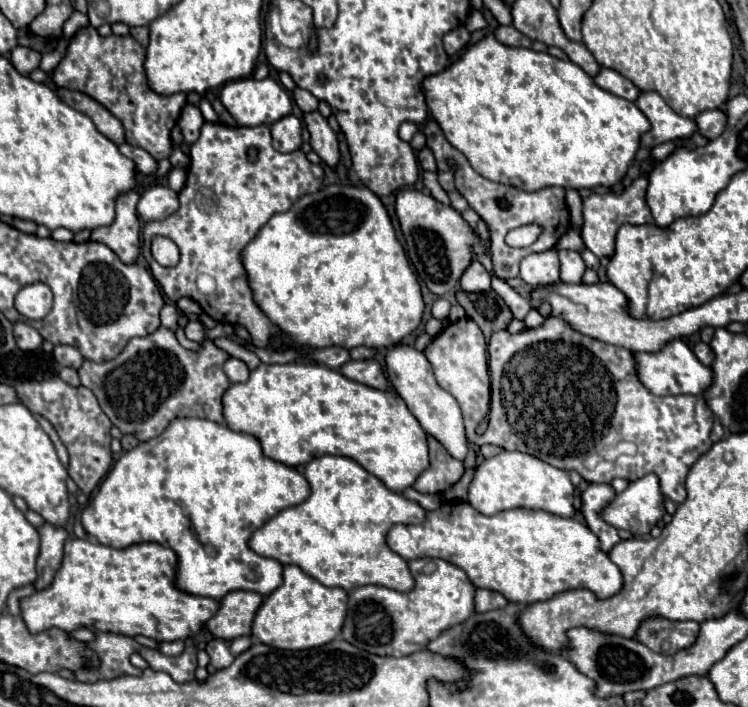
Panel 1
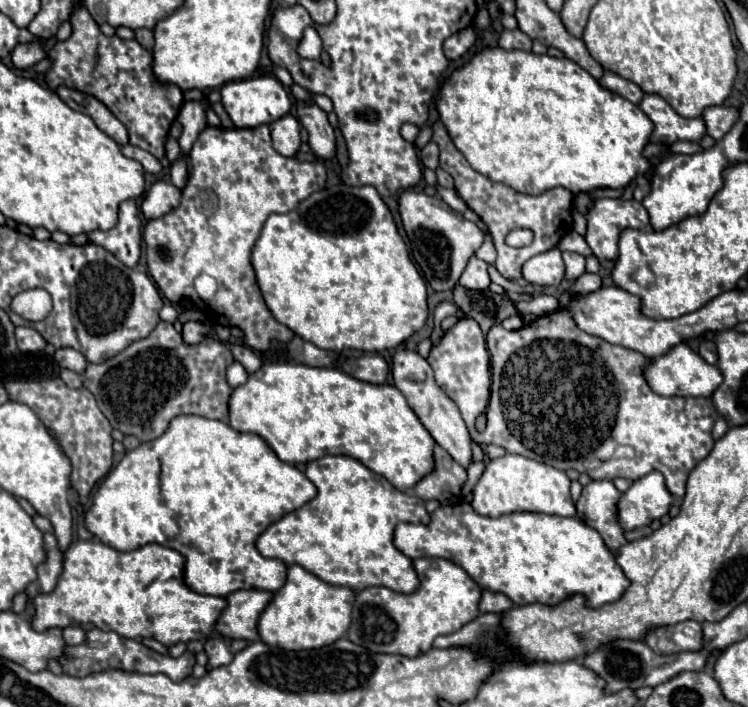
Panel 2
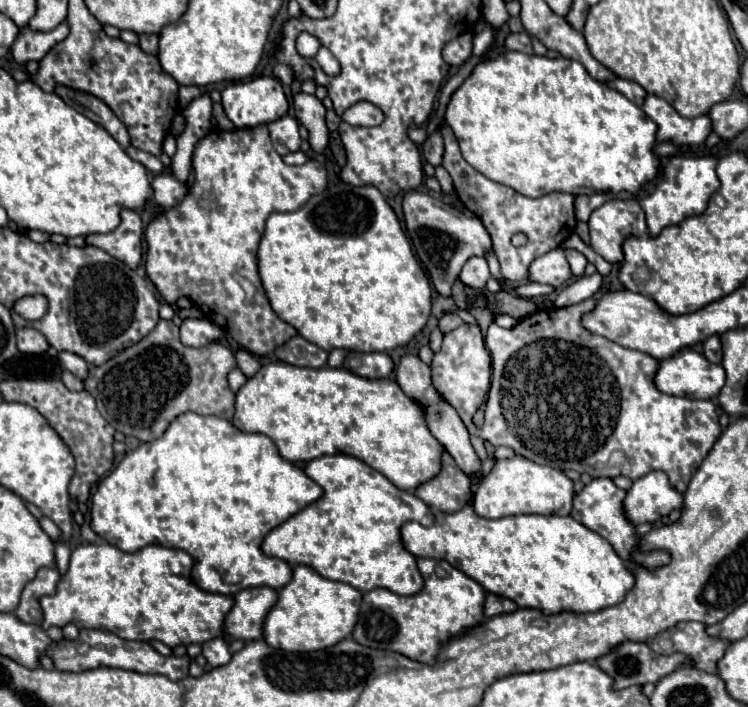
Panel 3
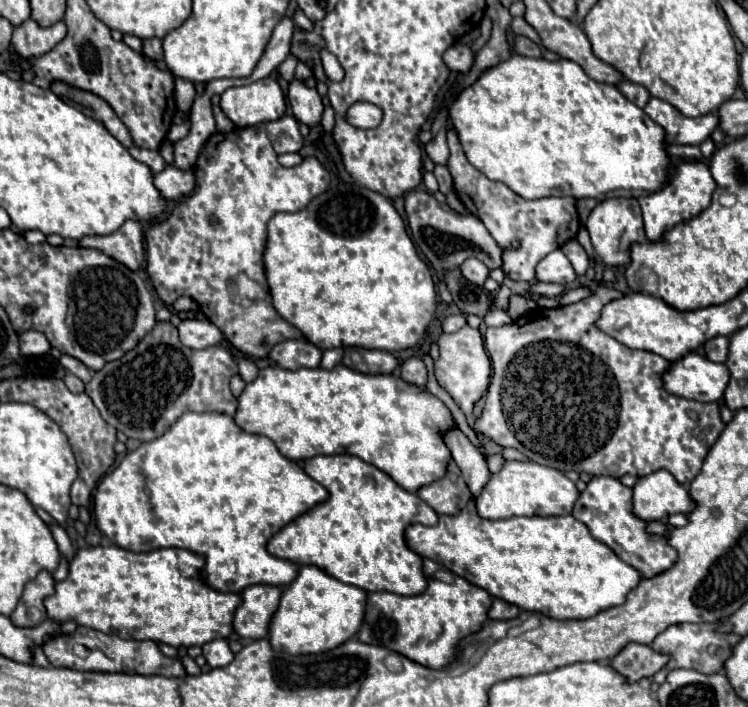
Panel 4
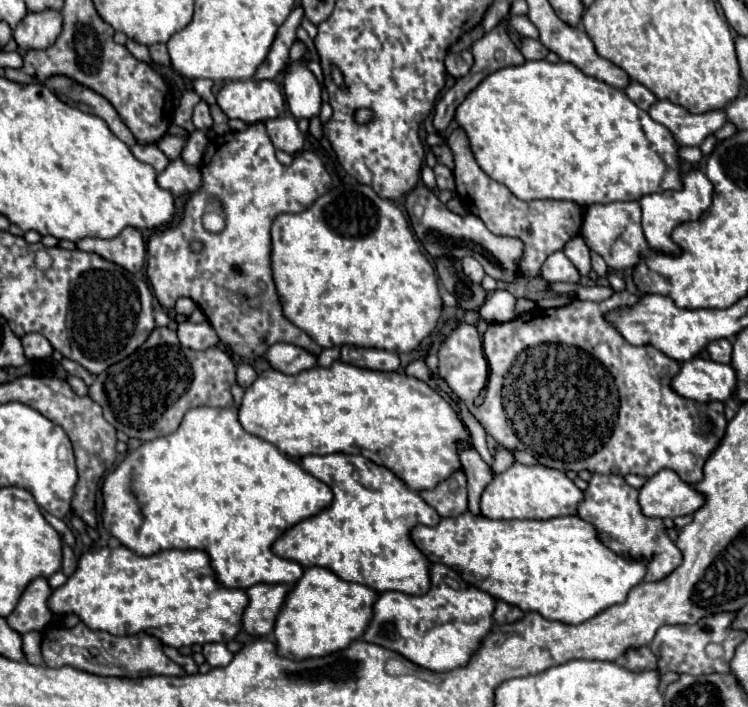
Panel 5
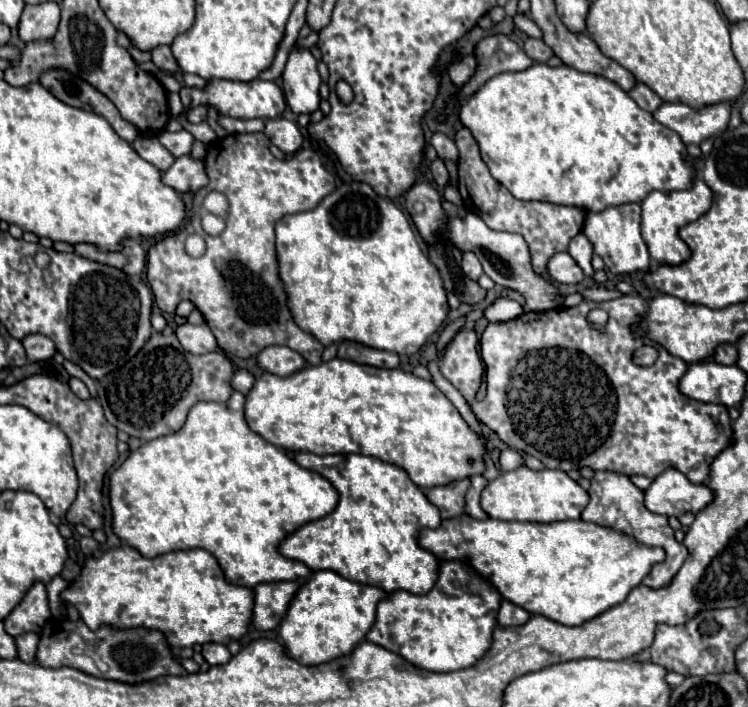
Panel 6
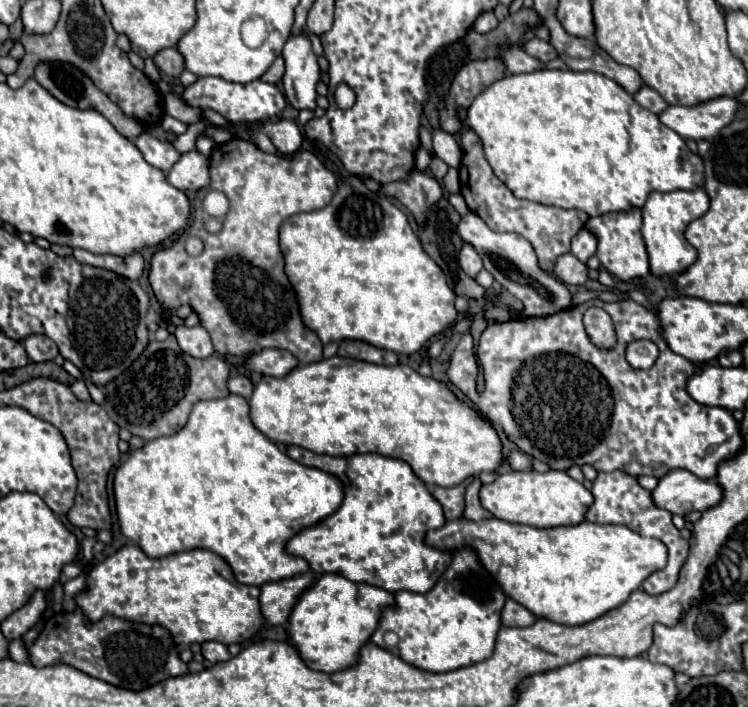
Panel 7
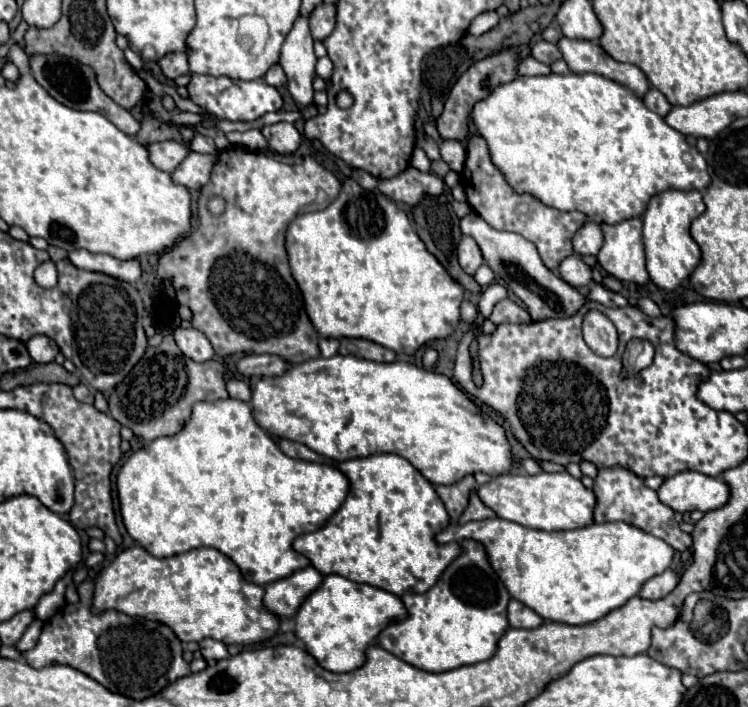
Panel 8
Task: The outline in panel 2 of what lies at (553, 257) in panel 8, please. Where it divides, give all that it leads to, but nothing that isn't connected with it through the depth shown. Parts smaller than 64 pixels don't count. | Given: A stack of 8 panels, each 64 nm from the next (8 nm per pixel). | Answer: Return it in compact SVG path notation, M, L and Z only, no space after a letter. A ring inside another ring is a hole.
M436 122L432 128L434 128L432 140L440 146L440 168L444 168L454 178L456 192L468 204L468 208L482 218L482 222L486 224L494 240L494 246L498 252L496 270L508 280L522 278L522 266L526 260L554 248L562 240L562 236L566 236L572 230L572 192L568 192L566 188L554 188L540 196L528 196L528 194L520 194L512 190L506 184L492 182L490 178L482 176L466 162L466 158L458 152L454 142L450 140L448 130L442 122ZM516 228L528 228L534 232L534 240L530 246L512 248L506 244L506 234Z

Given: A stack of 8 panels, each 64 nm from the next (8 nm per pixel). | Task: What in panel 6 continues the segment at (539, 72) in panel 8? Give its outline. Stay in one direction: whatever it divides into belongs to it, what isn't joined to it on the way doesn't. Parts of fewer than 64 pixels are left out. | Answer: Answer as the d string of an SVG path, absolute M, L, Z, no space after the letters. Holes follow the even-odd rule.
M488 36L476 46L478 70L476 76L458 92L458 98L464 100L472 92L476 92L486 80L502 72L522 72L534 64L532 58L524 54L524 50L514 44L508 36Z

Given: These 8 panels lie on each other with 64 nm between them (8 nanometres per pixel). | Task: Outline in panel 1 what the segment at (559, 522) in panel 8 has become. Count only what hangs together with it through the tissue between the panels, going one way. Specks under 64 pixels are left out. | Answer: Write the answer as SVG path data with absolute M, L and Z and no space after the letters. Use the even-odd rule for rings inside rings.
M508 450L500 452L494 458L486 458L478 466L468 490L468 502L472 504L472 508L476 508L480 514L486 516L512 508L530 508L572 518L576 514L572 500L574 500L574 486L566 470L554 468L530 454L508 452Z

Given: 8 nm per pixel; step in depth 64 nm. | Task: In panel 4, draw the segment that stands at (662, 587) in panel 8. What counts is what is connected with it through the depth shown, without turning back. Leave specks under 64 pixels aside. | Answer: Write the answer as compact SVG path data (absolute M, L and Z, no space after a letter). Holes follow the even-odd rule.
M594 476L576 500L572 516L584 522L590 528L592 536L610 546L626 564L640 570L644 578L652 578L660 572L666 572L678 558L678 552L668 544L664 536L650 534L646 530L648 522L638 518L632 510L632 488L624 486L614 476Z

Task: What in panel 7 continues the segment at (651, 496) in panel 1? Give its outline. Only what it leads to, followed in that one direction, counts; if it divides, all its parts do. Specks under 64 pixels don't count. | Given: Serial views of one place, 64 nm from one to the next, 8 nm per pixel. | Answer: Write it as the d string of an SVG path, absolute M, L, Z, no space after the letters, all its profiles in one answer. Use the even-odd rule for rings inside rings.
M672 470L660 478L654 494L654 504L672 514L690 514L692 510L708 510L722 500L718 482L694 476L688 470Z

